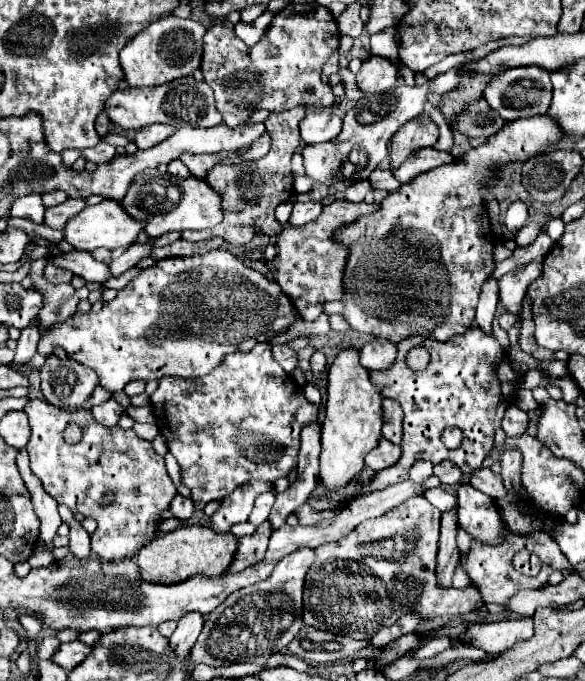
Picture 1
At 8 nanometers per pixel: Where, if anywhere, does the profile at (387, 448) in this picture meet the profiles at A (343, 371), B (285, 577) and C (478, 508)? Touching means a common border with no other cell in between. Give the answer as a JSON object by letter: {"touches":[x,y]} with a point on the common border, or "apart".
{"A":{"touches":[371,450]},"B":"apart","C":"apart"}

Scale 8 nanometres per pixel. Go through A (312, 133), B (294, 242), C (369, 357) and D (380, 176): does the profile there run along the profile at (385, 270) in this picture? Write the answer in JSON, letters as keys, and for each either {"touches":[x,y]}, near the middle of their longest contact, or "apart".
{"A":"apart","B":{"touches":[348,245]},"C":{"touches":[386,339]},"D":{"touches":[396,189]}}

